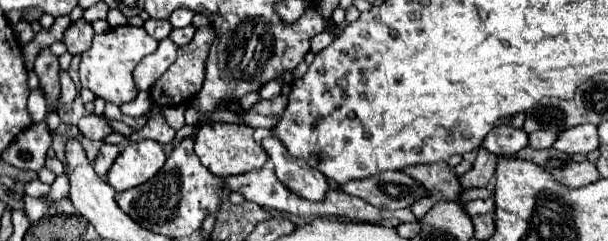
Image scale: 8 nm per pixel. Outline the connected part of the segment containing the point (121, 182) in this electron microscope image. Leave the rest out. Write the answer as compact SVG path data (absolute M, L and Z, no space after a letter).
M151 139L129 143L111 165L107 173L107 183L115 191L137 187L151 179L163 167L165 159L167 157L161 143L155 143Z

